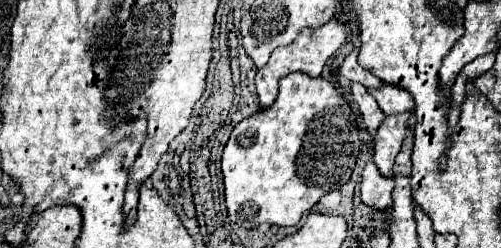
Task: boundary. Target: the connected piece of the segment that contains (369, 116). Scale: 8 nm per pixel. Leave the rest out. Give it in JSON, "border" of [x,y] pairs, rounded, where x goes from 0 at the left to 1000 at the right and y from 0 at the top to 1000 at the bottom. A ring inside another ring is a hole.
{"border":[[[713,331],[701,339],[701,387],[717,427],[717,452],[725,468],[725,492],[729,492],[733,524],[745,540],[752,524],[752,508],[760,500],[760,484],[764,484],[764,452],[756,444],[749,395],[733,371],[733,355],[725,339],[713,339]]]}

